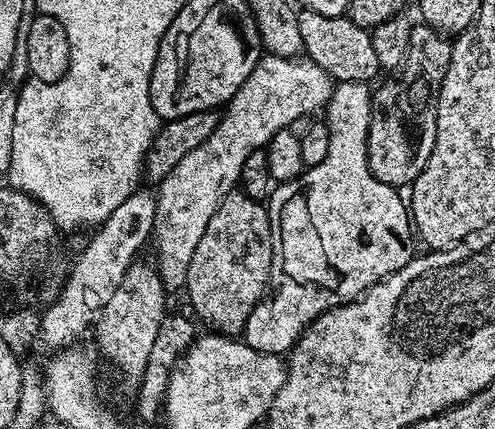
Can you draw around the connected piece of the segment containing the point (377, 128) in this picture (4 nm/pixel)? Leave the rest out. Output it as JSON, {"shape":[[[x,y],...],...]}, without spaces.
{"shape":[[[400,79],[397,83],[376,87],[372,100],[368,162],[372,166],[372,175],[397,189],[403,188],[403,183],[415,184],[416,178],[428,168],[432,151],[436,147],[436,113],[433,96],[431,99],[420,91],[408,95],[411,91],[411,81]]]}

